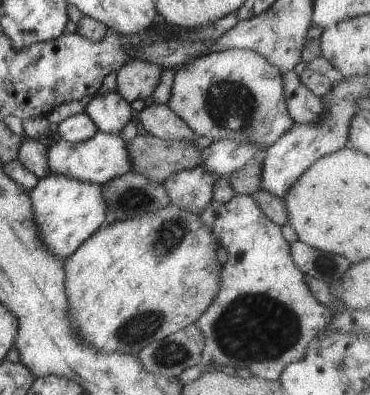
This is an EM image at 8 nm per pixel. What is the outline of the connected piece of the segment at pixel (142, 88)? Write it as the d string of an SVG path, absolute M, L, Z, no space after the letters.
M129 61L117 71L117 91L128 103L148 99L160 83L163 68L152 61Z

